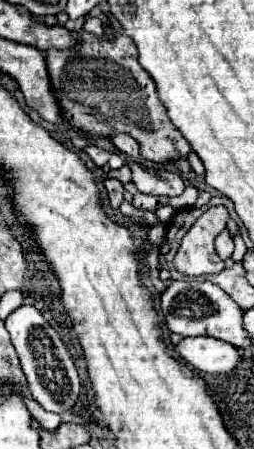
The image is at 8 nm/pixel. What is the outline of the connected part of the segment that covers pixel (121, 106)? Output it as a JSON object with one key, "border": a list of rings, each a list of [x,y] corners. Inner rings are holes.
{"border":[[[84,33],[82,43],[78,43],[74,49],[68,51],[48,51],[48,73],[52,81],[52,89],[56,93],[56,99],[60,101],[60,107],[64,109],[64,117],[70,123],[70,129],[74,131],[86,131],[96,135],[116,135],[116,133],[128,133],[136,141],[140,141],[140,151],[146,159],[154,163],[164,163],[168,159],[174,159],[176,155],[188,155],[190,145],[184,141],[180,131],[172,125],[168,119],[168,113],[158,99],[156,85],[148,73],[144,73],[142,65],[138,63],[138,49],[134,41],[126,35],[118,35],[116,39],[98,39],[92,33]]]}

